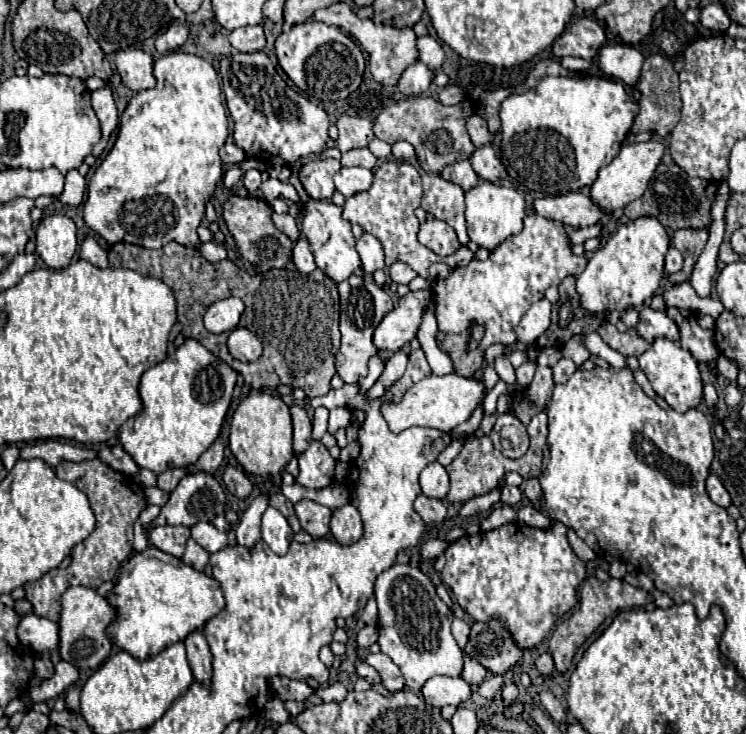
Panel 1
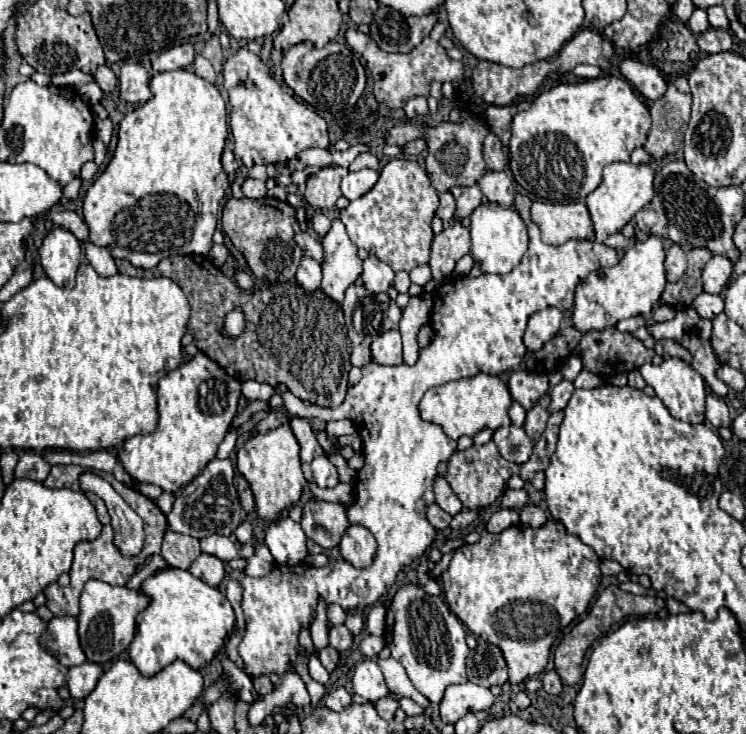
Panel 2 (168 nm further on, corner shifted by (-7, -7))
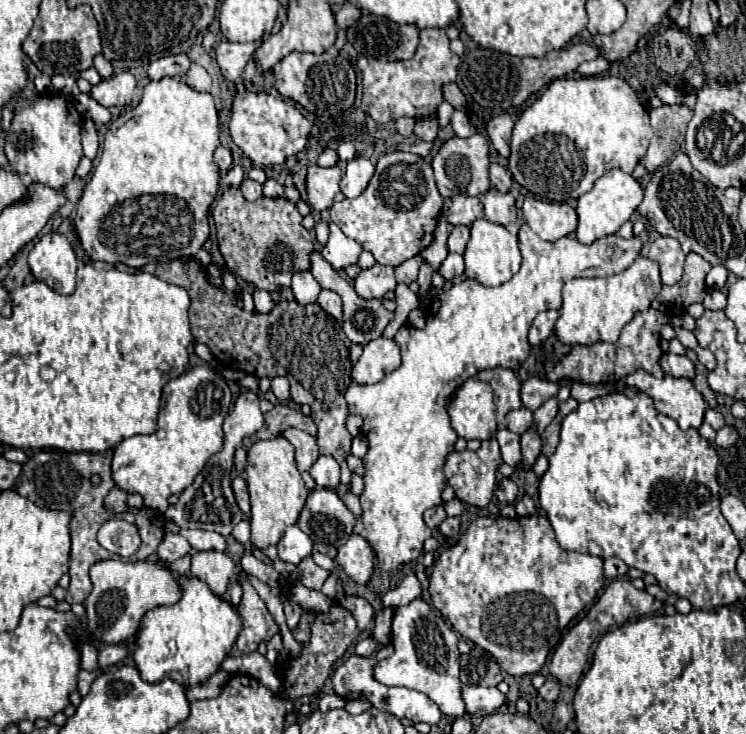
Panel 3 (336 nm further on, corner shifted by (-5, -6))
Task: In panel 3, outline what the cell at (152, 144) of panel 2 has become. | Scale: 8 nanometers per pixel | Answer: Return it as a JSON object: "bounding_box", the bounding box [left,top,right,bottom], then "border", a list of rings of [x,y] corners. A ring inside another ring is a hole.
{"bounding_box":[73,77,219,267],"border":[[[173,77],[151,81],[143,91],[141,103],[123,113],[107,129],[101,159],[77,203],[73,223],[85,253],[93,261],[109,265],[125,263],[129,267],[193,257],[209,237],[207,215],[219,187],[219,169],[213,163],[213,151],[217,147],[219,115],[213,97]]]}

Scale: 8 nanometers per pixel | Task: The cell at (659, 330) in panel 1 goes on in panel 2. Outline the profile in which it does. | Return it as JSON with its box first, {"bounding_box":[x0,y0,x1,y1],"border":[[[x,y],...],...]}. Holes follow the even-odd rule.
{"bounding_box":[655,340,691,362],"border":[[[657,340],[655,352],[657,352],[659,356],[679,356],[681,360],[691,362],[691,354],[689,354],[681,344],[677,344],[675,340]]]}

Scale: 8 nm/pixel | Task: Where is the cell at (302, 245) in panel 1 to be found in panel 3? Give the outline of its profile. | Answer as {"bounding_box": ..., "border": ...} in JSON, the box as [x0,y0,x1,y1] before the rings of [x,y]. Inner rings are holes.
{"bounding_box":[291,271,321,305],"border":[[[299,271],[293,275],[293,283],[291,283],[291,291],[297,303],[301,305],[309,305],[317,301],[317,295],[321,291],[319,283],[313,279],[311,271]]]}

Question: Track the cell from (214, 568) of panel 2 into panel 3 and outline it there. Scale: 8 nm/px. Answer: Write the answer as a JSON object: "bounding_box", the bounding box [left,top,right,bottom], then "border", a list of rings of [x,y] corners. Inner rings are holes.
{"bounding_box":[191,551,235,597],"border":[[[195,551],[191,559],[191,575],[205,581],[217,597],[221,597],[235,577],[235,563],[221,551]]]}

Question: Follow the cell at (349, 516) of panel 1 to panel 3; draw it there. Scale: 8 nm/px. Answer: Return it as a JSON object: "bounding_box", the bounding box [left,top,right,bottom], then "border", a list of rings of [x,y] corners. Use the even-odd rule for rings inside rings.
{"bounding_box":[335,533,375,585],"border":[[[353,533],[349,537],[349,541],[339,547],[335,561],[341,565],[341,569],[347,573],[347,577],[359,585],[367,585],[375,571],[375,567],[373,567],[375,553],[373,553],[371,545],[357,533]]]}

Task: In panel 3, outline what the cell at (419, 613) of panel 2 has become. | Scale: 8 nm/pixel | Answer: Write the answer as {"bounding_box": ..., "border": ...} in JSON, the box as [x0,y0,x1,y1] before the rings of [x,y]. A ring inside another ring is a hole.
{"bounding_box":[373,599,465,717],"border":[[[415,599],[409,605],[397,607],[395,617],[393,617],[393,633],[391,633],[391,643],[395,645],[395,653],[375,665],[373,677],[389,687],[407,687],[415,689],[423,695],[427,695],[431,701],[437,703],[439,711],[447,717],[463,717],[465,711],[465,701],[461,697],[461,681],[459,681],[459,651],[457,651],[457,635],[449,627],[449,623],[437,613],[429,603],[423,599]]]}

